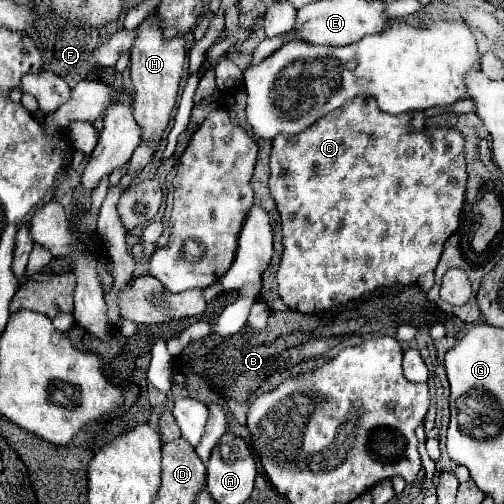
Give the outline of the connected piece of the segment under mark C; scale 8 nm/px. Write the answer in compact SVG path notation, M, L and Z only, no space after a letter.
M355 96L355 100L347 100L343 108L337 108L335 112L321 116L315 124L311 124L311 128L299 132L299 136L275 136L271 150L269 190L281 214L281 236L283 236L283 256L277 270L277 282L279 282L279 296L291 310L299 310L305 314L327 310L333 304L345 304L381 286L417 282L421 274L435 270L443 252L443 244L459 226L459 214L465 200L467 172L465 172L463 136L453 128L431 128L427 132L425 130L417 132L413 128L409 130L409 120L411 120L410 113L391 116L389 113L381 112L373 96Z

